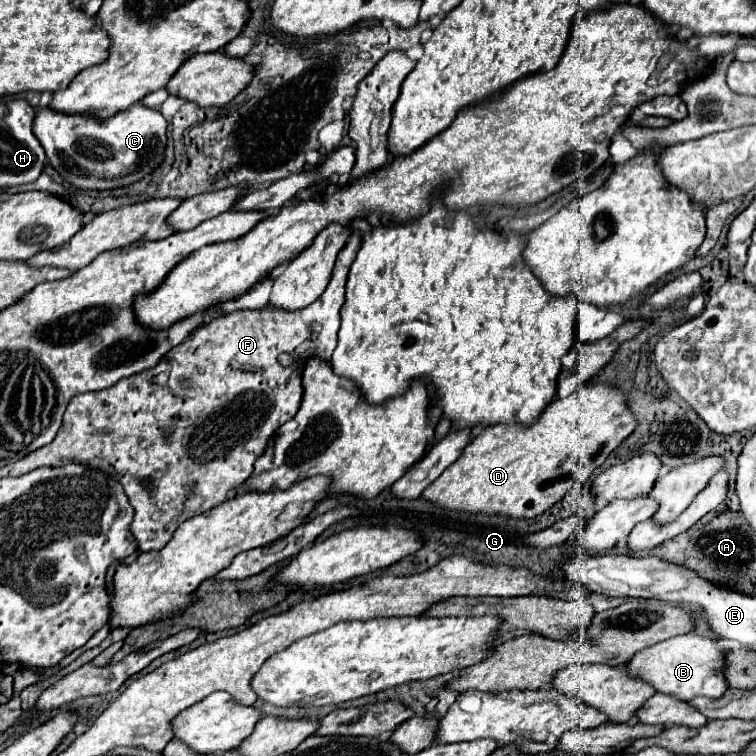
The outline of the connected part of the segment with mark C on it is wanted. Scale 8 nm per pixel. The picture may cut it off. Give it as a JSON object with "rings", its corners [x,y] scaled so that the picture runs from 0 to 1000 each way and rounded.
{"rings":[[[181,136],[165,147],[157,147],[147,157],[126,157],[118,152],[83,152],[81,147],[67,147],[65,142],[60,142],[60,144],[49,147],[46,160],[44,160],[44,176],[52,184],[52,189],[57,192],[67,221],[89,242],[94,242],[104,250],[115,250],[115,253],[165,247],[165,245],[202,229],[202,224],[210,221],[216,213],[218,189],[221,189],[218,171],[221,171],[218,155],[208,144],[197,144],[187,136]]]}

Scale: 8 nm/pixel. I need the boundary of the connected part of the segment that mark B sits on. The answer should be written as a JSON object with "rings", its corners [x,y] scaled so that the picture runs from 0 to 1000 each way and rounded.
{"rings":[[[909,837],[909,840],[898,840],[893,845],[885,845],[885,848],[869,851],[866,856],[845,861],[829,877],[829,888],[832,893],[845,893],[851,901],[866,909],[866,914],[890,919],[901,927],[909,927],[917,922],[951,925],[962,914],[962,901],[956,893],[959,866],[962,861],[951,853],[951,845]]]}

